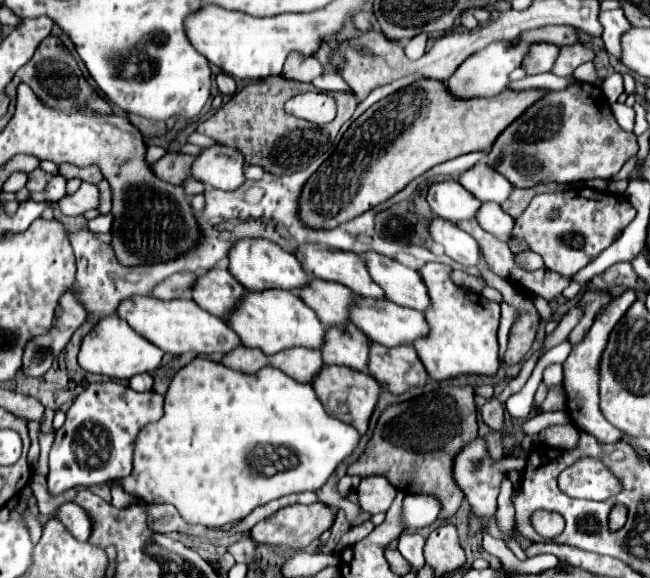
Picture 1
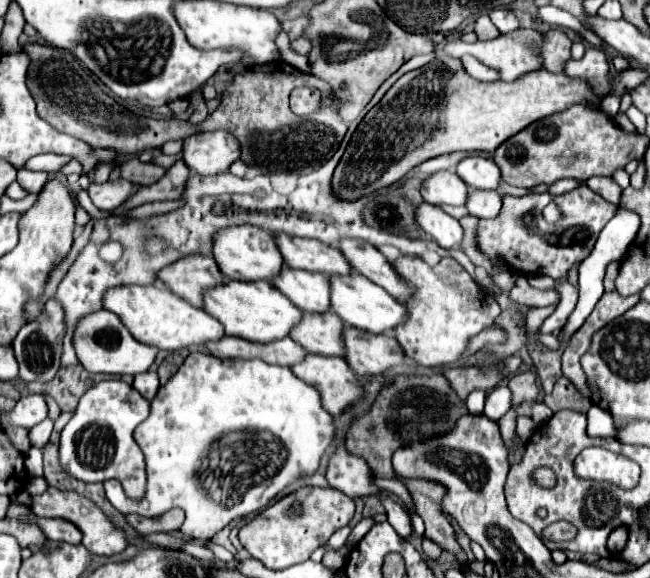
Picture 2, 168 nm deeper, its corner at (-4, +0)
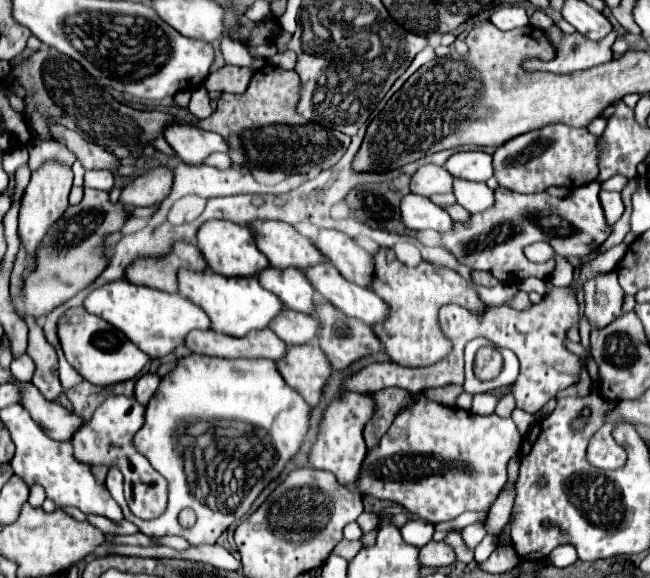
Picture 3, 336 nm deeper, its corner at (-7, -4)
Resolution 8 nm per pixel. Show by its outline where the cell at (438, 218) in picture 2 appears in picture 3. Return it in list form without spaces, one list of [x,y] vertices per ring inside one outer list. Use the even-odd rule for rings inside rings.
[[[405,194],[401,198],[401,220],[409,230],[431,228],[437,232],[447,232],[453,224],[451,216],[443,208],[419,194]]]

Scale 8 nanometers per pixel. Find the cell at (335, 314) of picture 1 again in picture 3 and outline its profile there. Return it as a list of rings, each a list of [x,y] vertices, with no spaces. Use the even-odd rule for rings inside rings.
[[[263,268],[257,272],[259,284],[273,292],[283,306],[311,314],[315,308],[315,290],[311,288],[309,280],[303,276],[299,268]]]

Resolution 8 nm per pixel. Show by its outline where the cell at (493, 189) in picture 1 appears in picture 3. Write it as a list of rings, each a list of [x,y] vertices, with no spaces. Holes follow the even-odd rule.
[[[481,150],[455,152],[445,162],[445,168],[455,178],[465,178],[465,180],[475,180],[475,182],[487,182],[493,176],[491,156]]]

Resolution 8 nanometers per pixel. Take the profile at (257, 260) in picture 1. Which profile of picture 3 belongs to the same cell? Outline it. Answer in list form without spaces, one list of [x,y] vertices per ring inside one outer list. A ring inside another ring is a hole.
[[[209,220],[197,230],[197,246],[213,272],[223,276],[255,276],[259,270],[267,268],[267,258],[257,250],[249,226],[239,226],[227,220]]]

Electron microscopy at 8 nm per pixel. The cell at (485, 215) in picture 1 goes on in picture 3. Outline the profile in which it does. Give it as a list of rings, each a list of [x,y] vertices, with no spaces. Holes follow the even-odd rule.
[[[455,178],[453,194],[455,194],[457,202],[471,214],[483,212],[493,204],[493,190],[485,182],[471,182],[471,180]]]

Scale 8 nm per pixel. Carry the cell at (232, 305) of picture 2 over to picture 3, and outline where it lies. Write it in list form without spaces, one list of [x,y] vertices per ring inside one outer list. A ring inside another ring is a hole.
[[[179,268],[177,284],[179,294],[205,310],[211,320],[211,330],[229,336],[245,336],[249,330],[267,328],[269,322],[283,310],[283,304],[277,300],[277,296],[265,290],[255,276],[221,276],[209,268],[205,272]]]

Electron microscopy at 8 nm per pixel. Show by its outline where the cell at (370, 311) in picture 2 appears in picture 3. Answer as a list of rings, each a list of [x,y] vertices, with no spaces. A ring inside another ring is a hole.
[[[331,262],[315,264],[303,272],[317,294],[337,306],[343,314],[357,318],[369,326],[375,326],[389,316],[387,304],[375,292],[343,280]]]

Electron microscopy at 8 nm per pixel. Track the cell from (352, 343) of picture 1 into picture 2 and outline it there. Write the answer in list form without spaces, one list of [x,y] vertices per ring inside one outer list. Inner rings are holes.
[[[324,312],[324,316],[304,314],[304,324],[292,332],[292,340],[296,340],[310,354],[344,358],[344,328],[344,322],[334,312]]]

